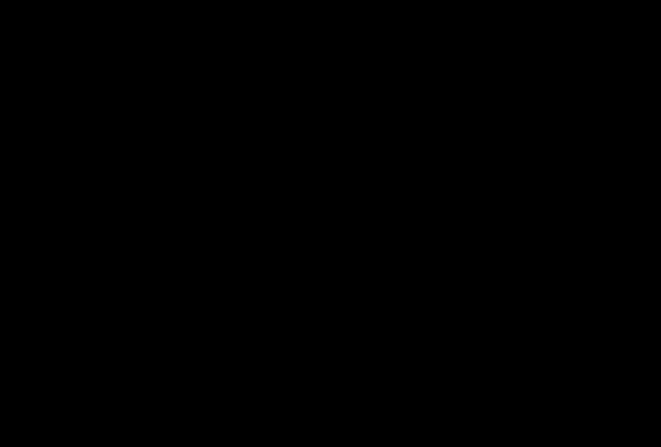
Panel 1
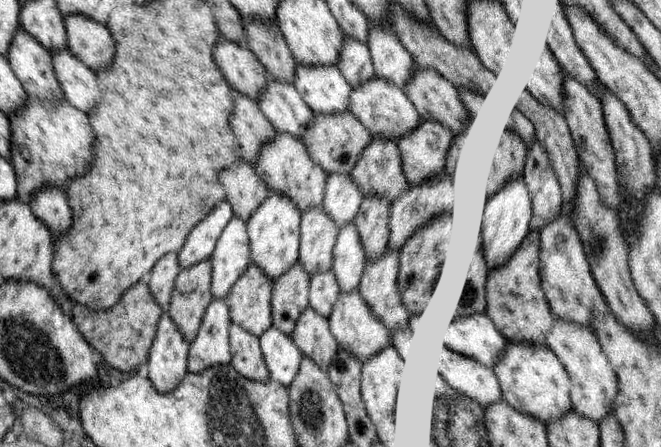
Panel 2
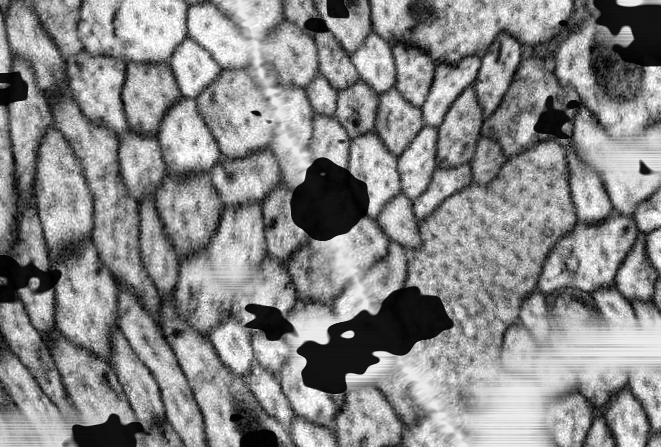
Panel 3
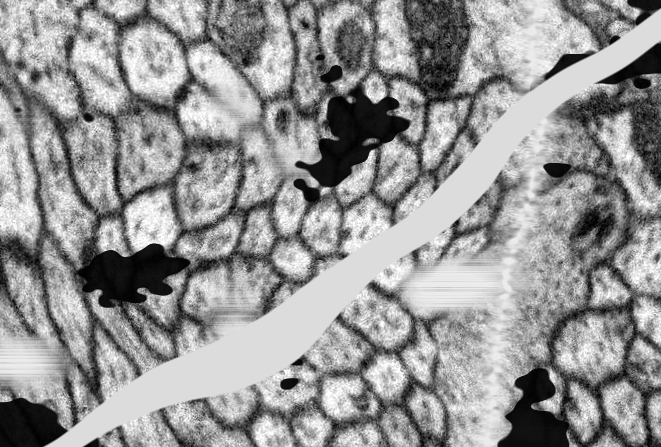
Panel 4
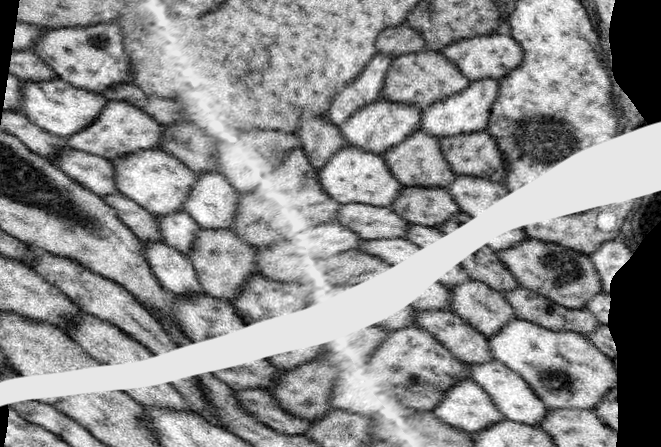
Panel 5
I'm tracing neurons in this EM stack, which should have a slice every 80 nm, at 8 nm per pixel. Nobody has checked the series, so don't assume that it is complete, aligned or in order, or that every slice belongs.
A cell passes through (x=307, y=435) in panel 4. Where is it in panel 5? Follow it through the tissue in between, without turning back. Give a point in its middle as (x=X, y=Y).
(x=181, y=232)

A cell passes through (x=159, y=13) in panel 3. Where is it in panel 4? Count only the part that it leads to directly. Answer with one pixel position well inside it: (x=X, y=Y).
(x=156, y=67)

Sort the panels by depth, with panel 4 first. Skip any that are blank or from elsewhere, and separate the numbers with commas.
4, 2, 5, 3

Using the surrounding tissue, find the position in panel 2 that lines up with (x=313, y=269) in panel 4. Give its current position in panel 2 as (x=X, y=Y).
(x=322, y=174)

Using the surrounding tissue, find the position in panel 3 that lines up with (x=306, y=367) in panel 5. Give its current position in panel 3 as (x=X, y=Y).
(x=213, y=242)

